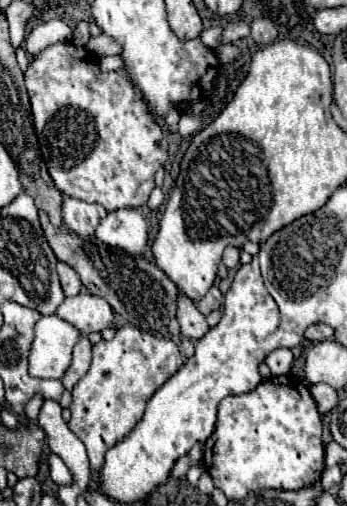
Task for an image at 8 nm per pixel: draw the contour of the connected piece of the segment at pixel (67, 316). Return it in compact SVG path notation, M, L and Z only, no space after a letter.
M79 293L75 297L67 297L57 307L57 317L69 321L81 333L103 331L105 327L113 327L113 311L109 303L91 293Z

